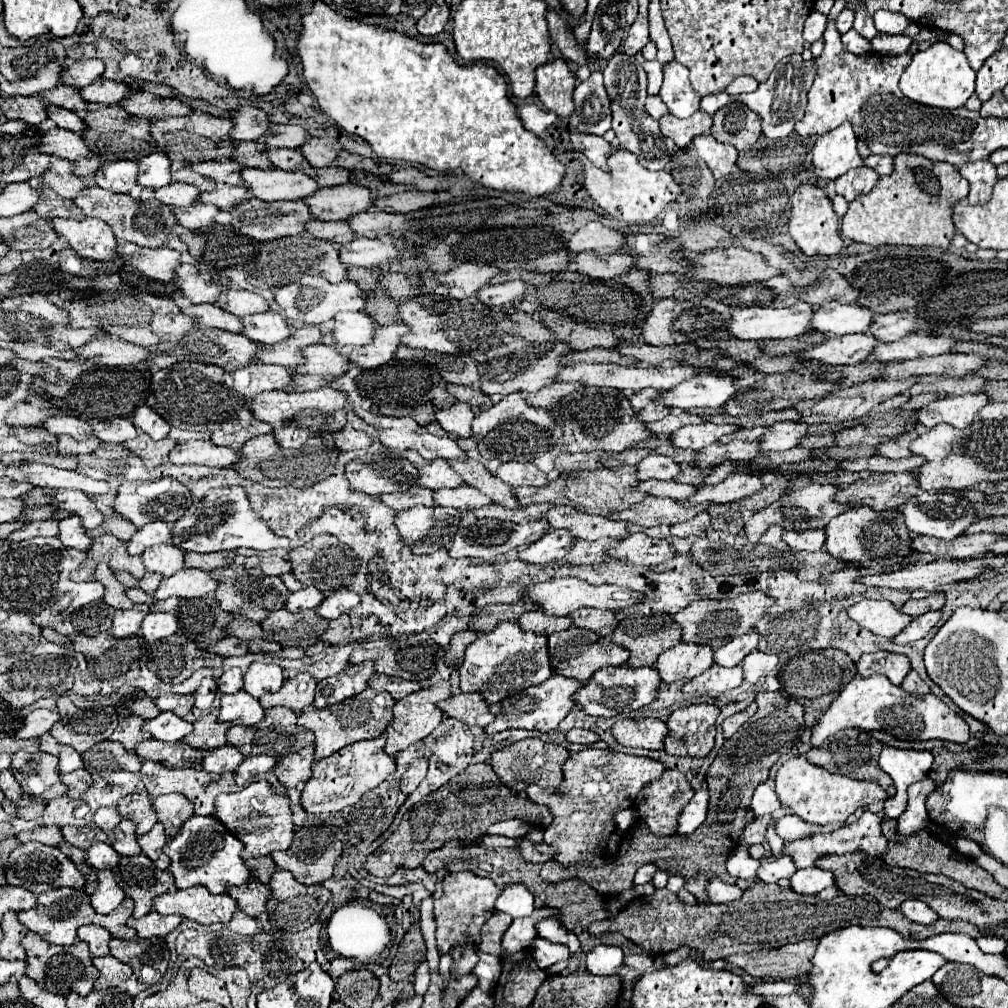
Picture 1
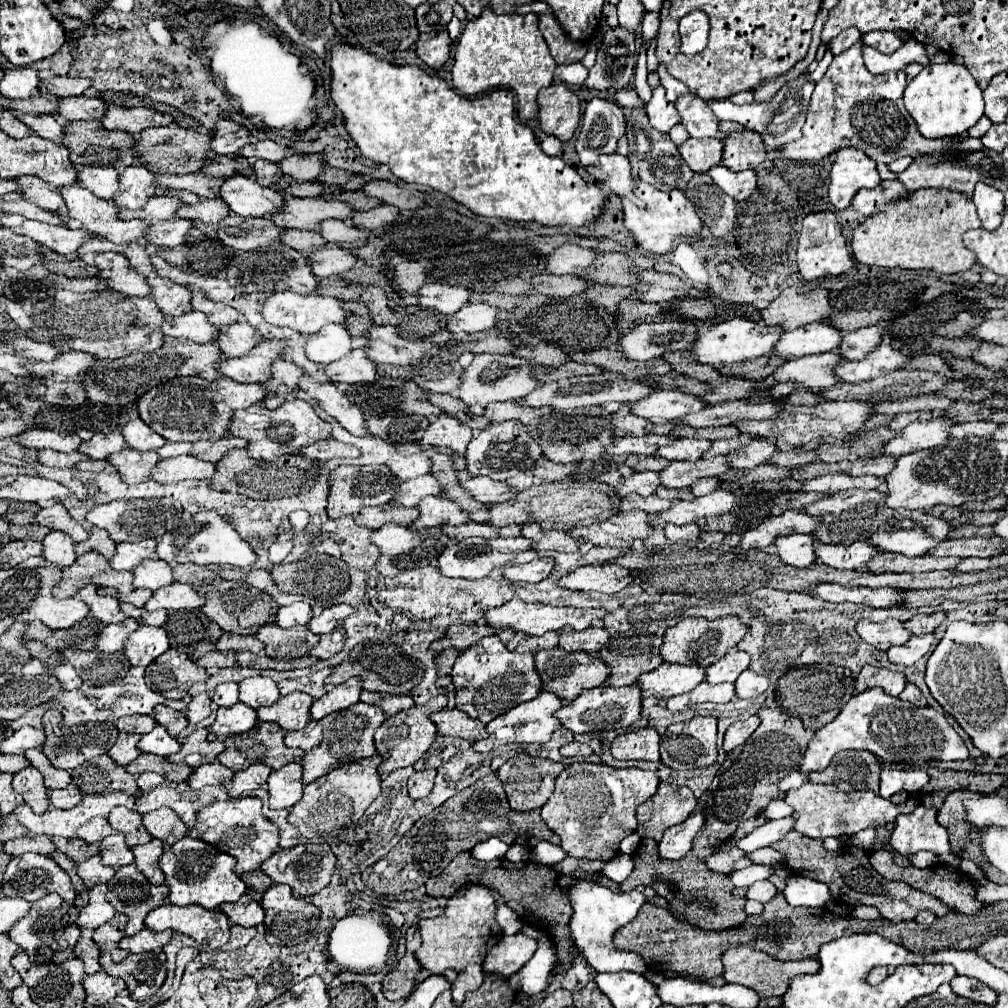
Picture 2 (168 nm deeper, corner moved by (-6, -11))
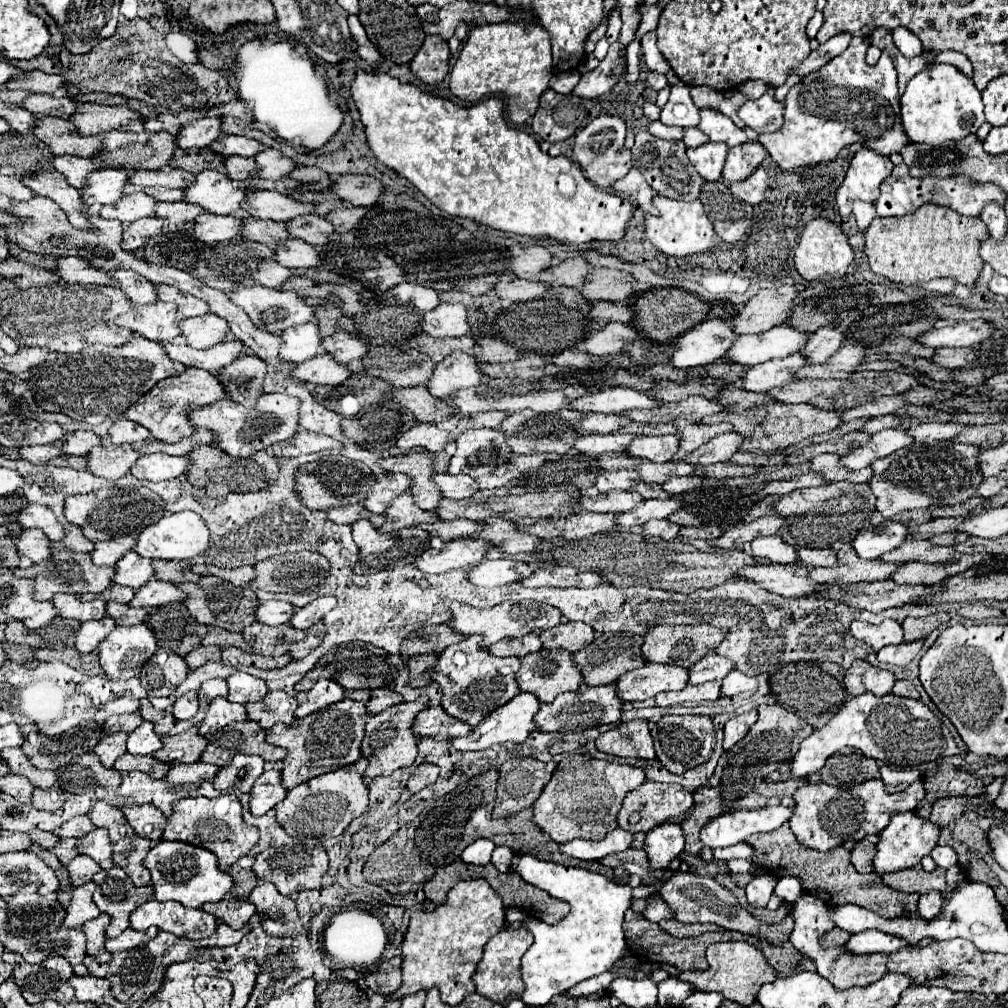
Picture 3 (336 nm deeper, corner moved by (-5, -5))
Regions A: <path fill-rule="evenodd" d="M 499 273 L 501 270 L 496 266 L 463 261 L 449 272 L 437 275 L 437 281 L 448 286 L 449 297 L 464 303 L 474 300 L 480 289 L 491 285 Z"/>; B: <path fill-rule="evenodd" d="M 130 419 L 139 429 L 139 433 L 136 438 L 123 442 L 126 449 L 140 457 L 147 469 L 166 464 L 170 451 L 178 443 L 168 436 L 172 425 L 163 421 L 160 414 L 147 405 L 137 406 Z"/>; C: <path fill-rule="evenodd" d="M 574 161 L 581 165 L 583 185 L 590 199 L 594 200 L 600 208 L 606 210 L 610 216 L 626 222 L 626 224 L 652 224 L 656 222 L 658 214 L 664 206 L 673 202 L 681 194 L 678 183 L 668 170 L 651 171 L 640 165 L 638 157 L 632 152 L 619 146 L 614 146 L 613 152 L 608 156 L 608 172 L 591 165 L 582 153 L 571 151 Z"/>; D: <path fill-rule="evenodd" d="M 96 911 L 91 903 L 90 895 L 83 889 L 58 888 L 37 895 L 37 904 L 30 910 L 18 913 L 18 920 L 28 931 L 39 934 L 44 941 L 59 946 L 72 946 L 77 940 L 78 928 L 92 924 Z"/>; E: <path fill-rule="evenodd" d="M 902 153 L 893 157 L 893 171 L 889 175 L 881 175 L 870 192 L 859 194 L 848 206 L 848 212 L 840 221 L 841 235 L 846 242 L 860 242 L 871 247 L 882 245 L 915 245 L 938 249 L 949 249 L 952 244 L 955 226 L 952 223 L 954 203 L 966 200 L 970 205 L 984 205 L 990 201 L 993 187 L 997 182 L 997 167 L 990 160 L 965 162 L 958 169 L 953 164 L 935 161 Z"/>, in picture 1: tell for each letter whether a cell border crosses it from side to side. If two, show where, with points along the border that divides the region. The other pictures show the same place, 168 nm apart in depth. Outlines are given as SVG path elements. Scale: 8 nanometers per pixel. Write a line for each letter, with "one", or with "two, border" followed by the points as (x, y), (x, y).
A: one
B: two, border (139, 431), (144, 431), (154, 439), (168, 437)
C: one
D: one
E: two, border (958, 169), (959, 173), (968, 182), (966, 199)

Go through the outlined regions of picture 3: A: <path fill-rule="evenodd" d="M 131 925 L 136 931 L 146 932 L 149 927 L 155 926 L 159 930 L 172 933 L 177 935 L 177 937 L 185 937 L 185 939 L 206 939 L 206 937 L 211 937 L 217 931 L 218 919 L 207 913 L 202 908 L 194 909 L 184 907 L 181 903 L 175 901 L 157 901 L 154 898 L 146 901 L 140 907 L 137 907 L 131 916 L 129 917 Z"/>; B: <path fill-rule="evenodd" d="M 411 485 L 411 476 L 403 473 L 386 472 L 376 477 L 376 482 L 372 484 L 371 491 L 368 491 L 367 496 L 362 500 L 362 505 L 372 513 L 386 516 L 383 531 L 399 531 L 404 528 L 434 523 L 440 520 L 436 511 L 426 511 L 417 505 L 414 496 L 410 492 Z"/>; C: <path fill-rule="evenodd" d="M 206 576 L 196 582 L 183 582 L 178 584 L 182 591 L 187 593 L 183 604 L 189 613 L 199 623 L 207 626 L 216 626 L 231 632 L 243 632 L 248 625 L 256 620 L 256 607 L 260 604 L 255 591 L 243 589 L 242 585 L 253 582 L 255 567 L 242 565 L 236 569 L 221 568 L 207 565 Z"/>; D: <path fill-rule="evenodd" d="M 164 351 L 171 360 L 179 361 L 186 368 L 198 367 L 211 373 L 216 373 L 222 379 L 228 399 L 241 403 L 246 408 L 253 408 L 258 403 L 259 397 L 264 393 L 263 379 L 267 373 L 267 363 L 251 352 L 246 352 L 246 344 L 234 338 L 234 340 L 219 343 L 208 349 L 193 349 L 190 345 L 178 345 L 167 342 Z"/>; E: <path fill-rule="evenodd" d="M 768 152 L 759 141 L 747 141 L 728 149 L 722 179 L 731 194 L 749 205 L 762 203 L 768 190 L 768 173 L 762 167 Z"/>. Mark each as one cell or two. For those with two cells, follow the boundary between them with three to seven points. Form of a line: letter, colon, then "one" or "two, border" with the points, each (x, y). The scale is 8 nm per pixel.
A: one
B: two, border (409, 492), (406, 491), (397, 495), (384, 513)
C: two, border (209, 574), (215, 574), (240, 586)
D: two, border (245, 353), (230, 363), (215, 372)
E: two, border (761, 166), (759, 165), (749, 176), (740, 181), (733, 181), (728, 184)

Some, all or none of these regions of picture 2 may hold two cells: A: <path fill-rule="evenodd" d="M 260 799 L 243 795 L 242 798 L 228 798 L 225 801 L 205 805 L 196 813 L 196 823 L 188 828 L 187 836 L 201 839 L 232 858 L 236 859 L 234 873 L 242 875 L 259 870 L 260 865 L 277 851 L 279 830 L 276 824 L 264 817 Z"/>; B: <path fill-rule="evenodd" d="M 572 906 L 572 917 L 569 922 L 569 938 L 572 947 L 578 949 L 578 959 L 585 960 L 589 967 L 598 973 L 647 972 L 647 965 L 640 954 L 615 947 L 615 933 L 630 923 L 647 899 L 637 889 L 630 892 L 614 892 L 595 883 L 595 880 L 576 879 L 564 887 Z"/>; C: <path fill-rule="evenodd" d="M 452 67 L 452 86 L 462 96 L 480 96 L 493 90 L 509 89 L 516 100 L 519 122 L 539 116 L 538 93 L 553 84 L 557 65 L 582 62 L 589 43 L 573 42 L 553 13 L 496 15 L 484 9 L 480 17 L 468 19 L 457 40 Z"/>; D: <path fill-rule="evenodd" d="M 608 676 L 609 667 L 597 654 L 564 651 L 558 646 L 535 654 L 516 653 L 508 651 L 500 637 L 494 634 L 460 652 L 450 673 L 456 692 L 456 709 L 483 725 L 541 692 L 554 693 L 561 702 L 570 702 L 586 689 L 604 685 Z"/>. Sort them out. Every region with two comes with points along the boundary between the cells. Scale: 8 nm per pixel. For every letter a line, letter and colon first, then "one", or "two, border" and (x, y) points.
A: one
B: one
C: two, border (537, 14), (540, 34), (548, 47), (551, 57), (557, 64)
D: two, border (535, 654), (532, 657), (532, 663), (540, 679), (541, 691)

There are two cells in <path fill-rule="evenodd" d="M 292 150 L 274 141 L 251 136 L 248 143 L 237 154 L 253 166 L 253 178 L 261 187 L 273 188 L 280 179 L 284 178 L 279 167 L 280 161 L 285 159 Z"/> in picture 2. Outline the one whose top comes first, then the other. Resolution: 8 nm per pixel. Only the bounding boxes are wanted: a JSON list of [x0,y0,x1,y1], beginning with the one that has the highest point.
[[237,136,292,164],[251,159,285,188]]

